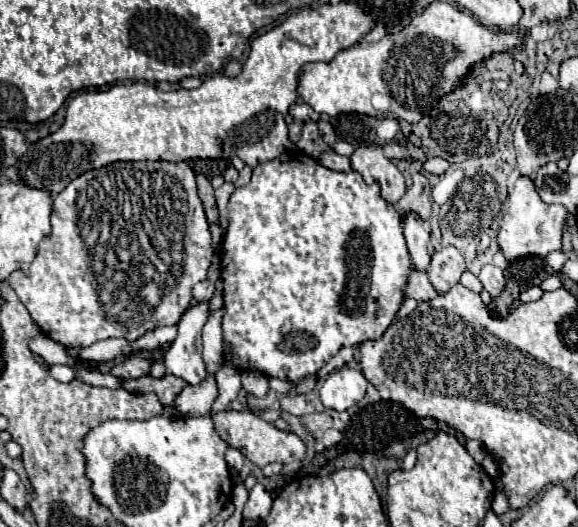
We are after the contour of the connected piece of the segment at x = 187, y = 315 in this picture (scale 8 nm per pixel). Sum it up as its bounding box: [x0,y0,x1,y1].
[164,302,210,384]

